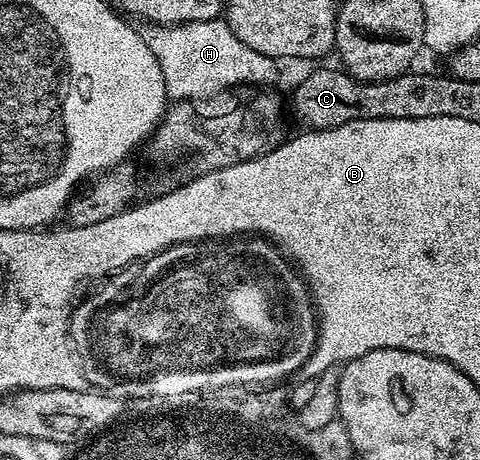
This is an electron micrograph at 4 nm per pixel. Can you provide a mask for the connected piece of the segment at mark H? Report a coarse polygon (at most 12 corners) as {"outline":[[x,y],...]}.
{"outline":[[222,18],[141,34],[175,101],[267,85],[276,60]]}

